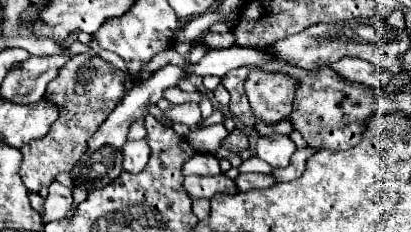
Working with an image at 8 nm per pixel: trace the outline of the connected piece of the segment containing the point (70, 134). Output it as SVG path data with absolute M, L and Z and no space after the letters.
M89 53L75 55L65 63L65 67L49 83L47 89L51 101L55 101L61 109L59 119L51 125L49 133L43 139L31 141L21 149L23 153L21 177L29 191L39 191L39 187L49 185L57 173L73 169L73 165L81 159L81 155L87 149L87 139L99 129L105 117L121 101L125 93L123 79L125 79L123 71L103 61L101 57L91 57Z

